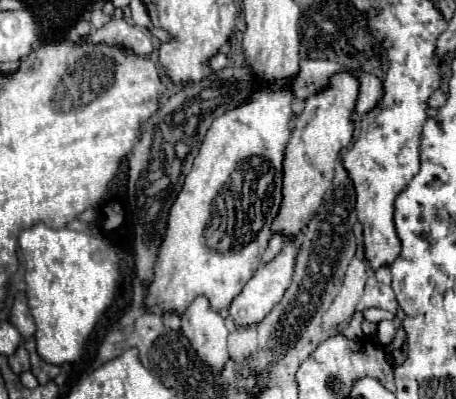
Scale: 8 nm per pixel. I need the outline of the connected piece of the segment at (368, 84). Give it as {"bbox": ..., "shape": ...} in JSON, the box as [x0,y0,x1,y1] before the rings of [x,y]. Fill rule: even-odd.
{"bbox":[352,71,382,119],"shape":[[[352,71],[358,77],[360,89],[358,89],[358,101],[356,101],[356,109],[354,109],[354,119],[360,119],[366,111],[370,111],[380,95],[382,95],[382,81],[370,73],[364,71]]]}

